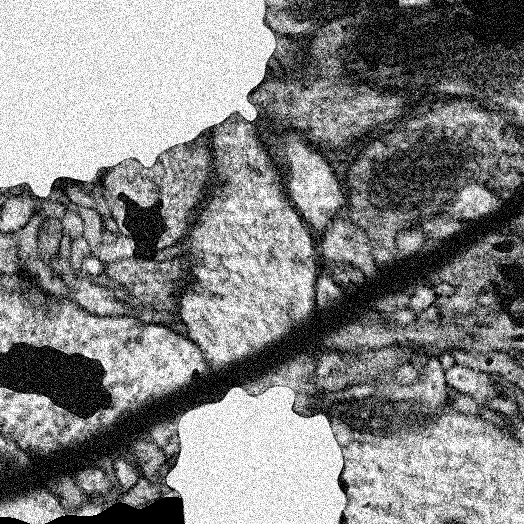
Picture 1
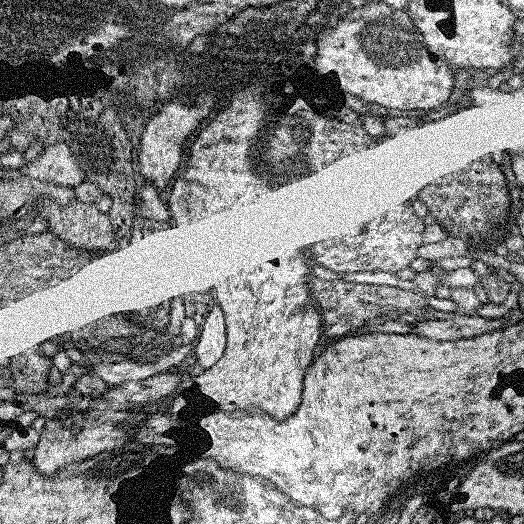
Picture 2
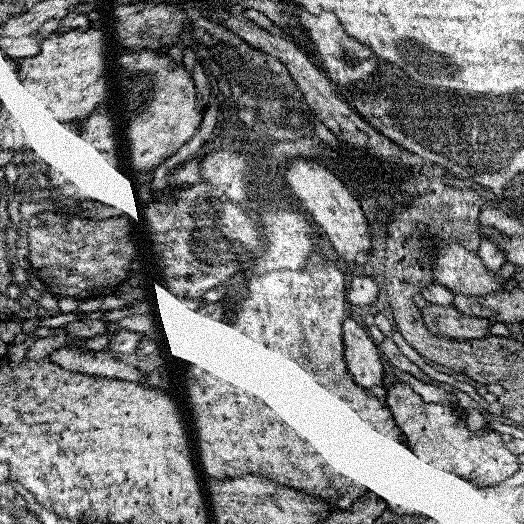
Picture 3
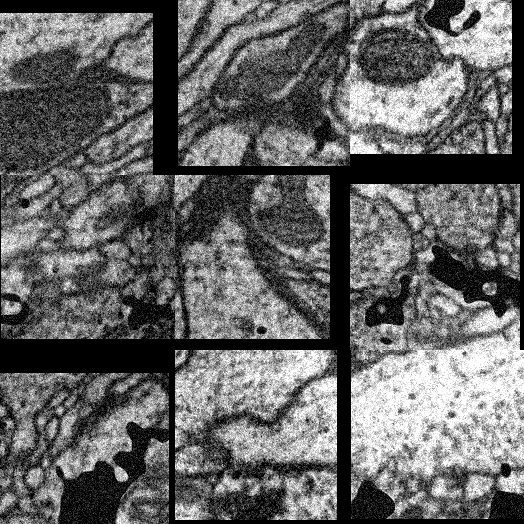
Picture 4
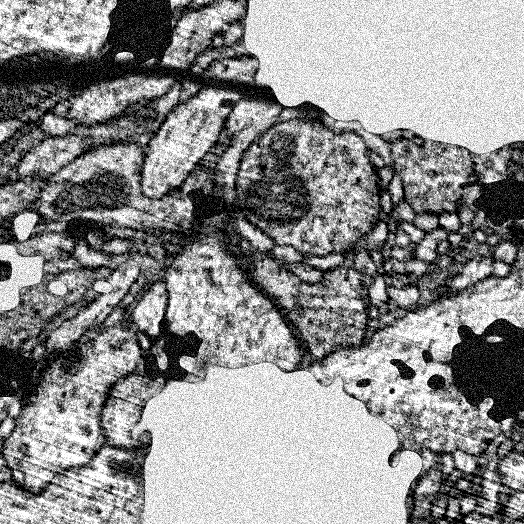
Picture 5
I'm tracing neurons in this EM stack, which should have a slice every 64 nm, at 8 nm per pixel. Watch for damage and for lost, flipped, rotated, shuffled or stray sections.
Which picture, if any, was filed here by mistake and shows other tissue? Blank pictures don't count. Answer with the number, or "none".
none

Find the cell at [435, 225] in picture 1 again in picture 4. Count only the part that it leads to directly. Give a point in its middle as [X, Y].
[118, 249]

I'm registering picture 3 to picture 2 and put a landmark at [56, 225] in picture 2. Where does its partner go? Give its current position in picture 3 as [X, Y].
[487, 330]

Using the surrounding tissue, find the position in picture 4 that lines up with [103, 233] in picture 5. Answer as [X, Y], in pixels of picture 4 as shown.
[142, 246]

